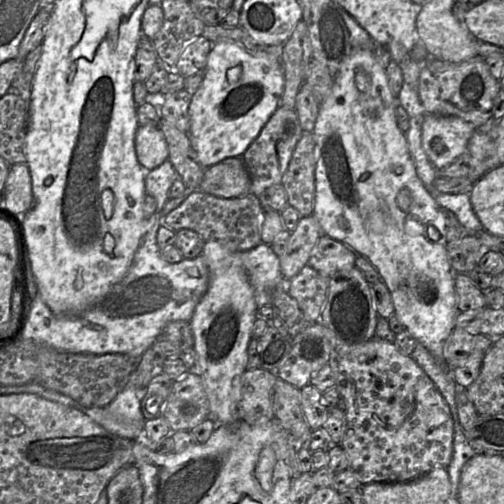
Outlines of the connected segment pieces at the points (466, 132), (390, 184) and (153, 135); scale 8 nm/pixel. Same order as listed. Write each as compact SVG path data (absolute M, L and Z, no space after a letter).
M428 114L422 124L422 146L437 170L443 169L466 149L476 127L457 116Z
M372 49L353 50L348 61L345 62L334 77L334 84L330 96L320 105L319 113L313 130L316 146L315 170L315 198L313 215L318 221L322 233L344 243L357 256L366 257L379 272L382 281L388 287L394 304L394 314L418 343L424 345L430 353L444 362L444 344L454 329L454 320L458 314L456 294L454 288L455 272L449 262L447 253L446 212L438 205L432 192L427 189L417 175L415 163L408 148L406 134L397 124L395 109L398 99L390 89L386 69L377 61Z
M139 126L135 134L135 151L138 162L149 171L168 159L166 139L158 126Z

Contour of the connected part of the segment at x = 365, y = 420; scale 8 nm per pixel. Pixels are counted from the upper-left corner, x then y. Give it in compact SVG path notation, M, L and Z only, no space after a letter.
M374 337L358 348L352 348L345 356L335 356L333 361L336 367L336 386L339 395L344 398L346 403L346 429L340 445L348 457L349 468L362 485L371 482L409 482L427 474L434 468L448 467L453 455L454 438L451 410L435 383L411 356L400 353L393 342Z

